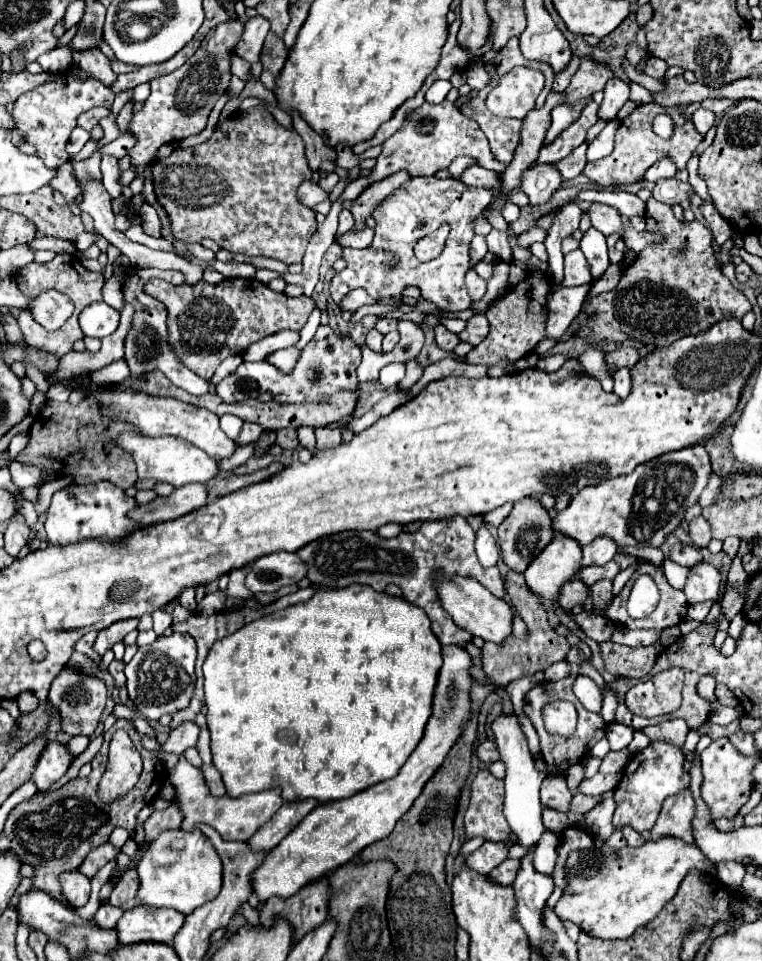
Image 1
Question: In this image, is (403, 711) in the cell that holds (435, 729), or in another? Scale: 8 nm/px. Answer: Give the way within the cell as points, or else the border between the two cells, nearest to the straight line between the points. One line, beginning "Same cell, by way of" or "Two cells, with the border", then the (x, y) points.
Two cells, with the border (373, 786), (378, 784), (378, 782), (394, 778), (422, 739), (426, 724), (431, 716), (438, 672), (443, 666), (443, 645)

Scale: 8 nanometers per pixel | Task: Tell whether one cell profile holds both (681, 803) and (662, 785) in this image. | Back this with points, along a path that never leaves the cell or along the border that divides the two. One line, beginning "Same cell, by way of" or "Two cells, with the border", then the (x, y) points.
Two cells, with the border (651, 831), (658, 819), (664, 800), (679, 794), (689, 787)

